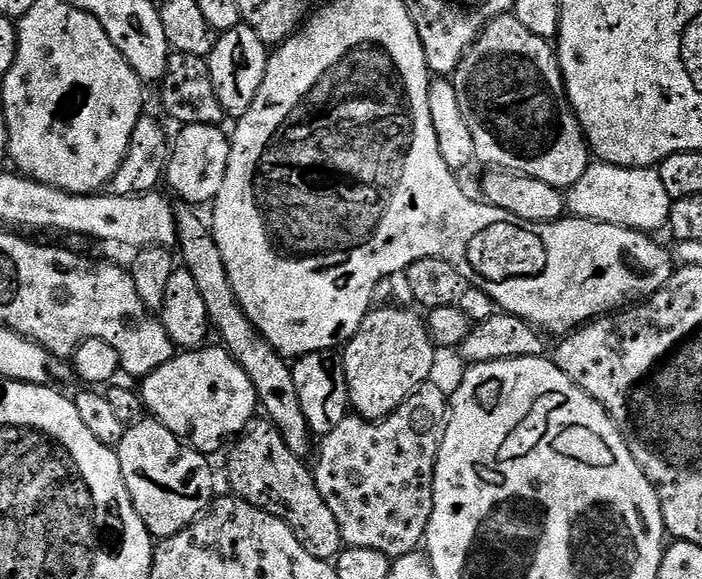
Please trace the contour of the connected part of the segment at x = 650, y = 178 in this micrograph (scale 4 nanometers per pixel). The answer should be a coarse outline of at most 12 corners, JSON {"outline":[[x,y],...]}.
{"outline":[[589,163],[582,220],[656,234],[672,196],[659,171]]}

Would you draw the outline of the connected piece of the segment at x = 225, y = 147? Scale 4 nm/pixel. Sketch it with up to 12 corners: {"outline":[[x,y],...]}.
{"outline":[[189,124],[175,139],[166,182],[184,201],[215,201],[229,135]]}

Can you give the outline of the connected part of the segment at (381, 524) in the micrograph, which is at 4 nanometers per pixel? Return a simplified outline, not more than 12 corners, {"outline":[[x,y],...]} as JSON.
{"outline":[[449,397],[319,441],[318,494],[347,547],[424,544]]}

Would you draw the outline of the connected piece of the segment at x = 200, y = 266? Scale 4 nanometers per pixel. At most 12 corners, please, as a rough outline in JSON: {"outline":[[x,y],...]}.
{"outline":[[176,213],[183,267],[219,343],[292,453],[314,448],[292,364],[250,322],[211,227]]}

